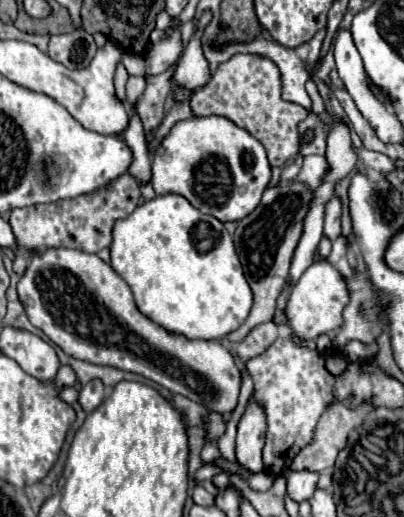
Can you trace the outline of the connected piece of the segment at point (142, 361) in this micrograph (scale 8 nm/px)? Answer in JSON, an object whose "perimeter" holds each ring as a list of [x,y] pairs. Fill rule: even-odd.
{"perimeter":[[[64,247],[36,253],[30,259],[30,265],[18,283],[18,295],[20,301],[24,303],[30,323],[42,329],[66,355],[96,365],[112,365],[122,371],[144,375],[146,379],[156,381],[168,391],[180,393],[218,413],[230,413],[236,407],[242,377],[238,367],[234,365],[232,355],[224,349],[224,345],[220,341],[190,341],[182,335],[172,335],[164,331],[160,325],[152,323],[136,309],[132,291],[126,285],[126,281],[98,255],[90,255],[76,249],[64,249]]]}

